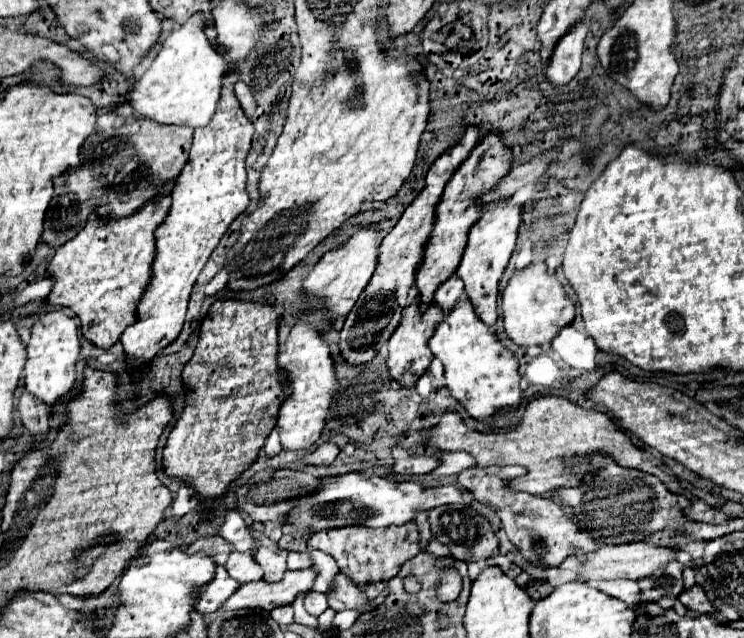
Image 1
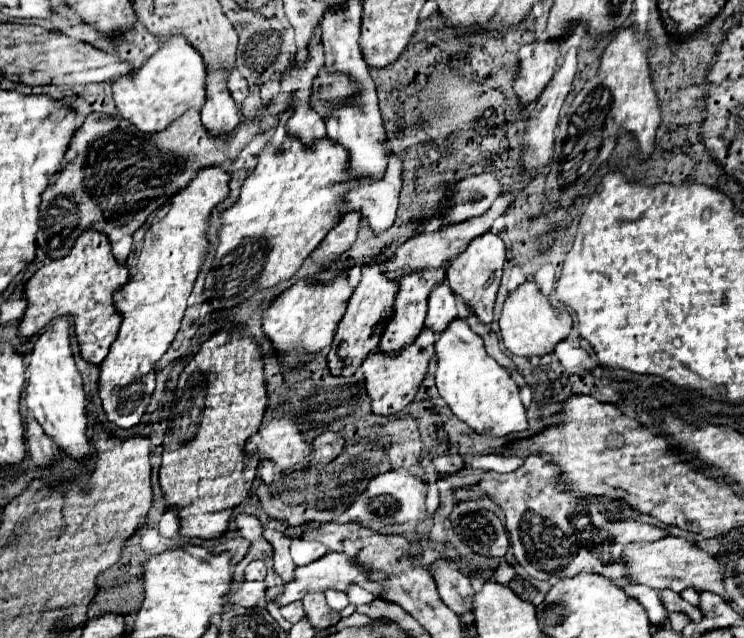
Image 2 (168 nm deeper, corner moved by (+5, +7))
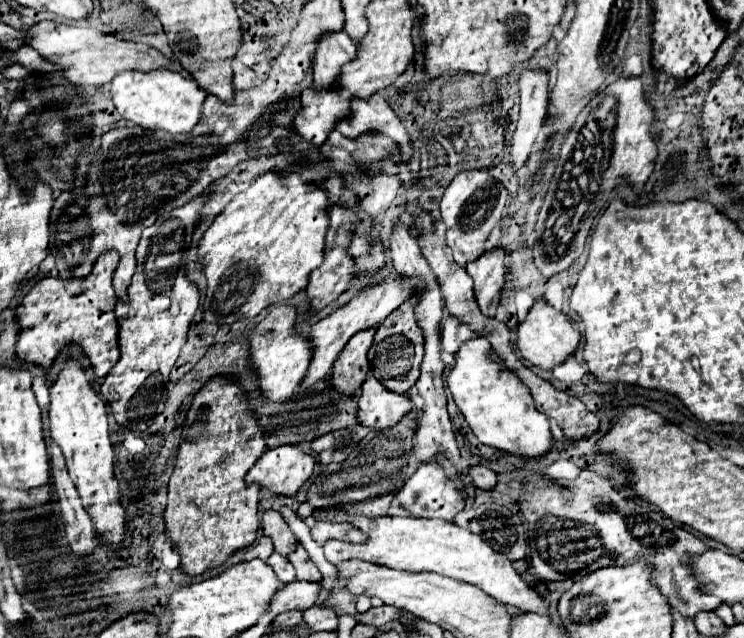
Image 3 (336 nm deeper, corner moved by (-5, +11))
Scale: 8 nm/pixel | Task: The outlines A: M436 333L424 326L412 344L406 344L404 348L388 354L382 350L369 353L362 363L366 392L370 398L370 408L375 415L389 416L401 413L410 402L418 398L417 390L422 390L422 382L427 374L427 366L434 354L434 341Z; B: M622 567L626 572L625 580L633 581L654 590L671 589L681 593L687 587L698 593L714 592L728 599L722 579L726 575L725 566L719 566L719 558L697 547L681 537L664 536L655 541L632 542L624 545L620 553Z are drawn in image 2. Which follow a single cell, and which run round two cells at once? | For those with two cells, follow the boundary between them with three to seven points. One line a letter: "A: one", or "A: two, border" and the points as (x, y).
A: one
B: one

